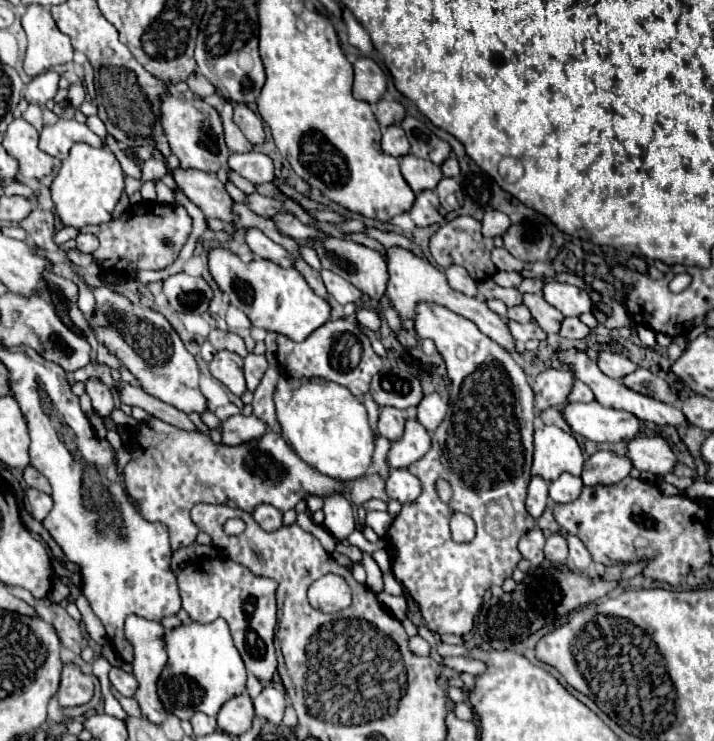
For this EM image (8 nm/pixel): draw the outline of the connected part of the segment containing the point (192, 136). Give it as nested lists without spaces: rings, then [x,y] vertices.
[[[166,94],[162,98],[162,126],[164,126],[166,140],[172,152],[180,160],[180,168],[216,172],[220,166],[228,162],[230,150],[224,142],[220,114],[202,98],[196,98],[194,102],[186,102],[186,100],[176,98],[174,94]]]

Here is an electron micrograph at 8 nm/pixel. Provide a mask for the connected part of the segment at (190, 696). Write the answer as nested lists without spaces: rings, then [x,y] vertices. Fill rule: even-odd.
[[[218,618],[210,624],[192,622],[166,634],[168,664],[158,680],[158,694],[164,708],[180,720],[190,720],[194,712],[216,716],[224,702],[246,690],[246,668],[236,650],[228,624]]]

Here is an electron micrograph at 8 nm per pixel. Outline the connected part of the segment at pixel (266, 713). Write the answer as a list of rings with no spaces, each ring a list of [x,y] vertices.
[[[266,686],[254,698],[254,710],[256,710],[256,714],[262,716],[262,718],[266,718],[268,722],[280,724],[282,716],[284,716],[284,708],[286,708],[284,694],[280,690],[276,690],[274,686]]]

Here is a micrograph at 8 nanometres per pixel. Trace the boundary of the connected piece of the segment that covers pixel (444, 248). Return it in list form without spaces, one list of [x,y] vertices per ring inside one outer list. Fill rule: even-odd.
[[[458,216],[452,222],[448,222],[446,226],[438,228],[438,232],[430,238],[430,252],[432,258],[436,260],[438,266],[448,268],[452,264],[464,266],[468,270],[468,274],[480,282],[480,280],[488,280],[496,274],[496,266],[490,260],[490,252],[494,248],[494,242],[490,238],[484,238],[480,232],[480,222],[474,220],[472,216]]]

